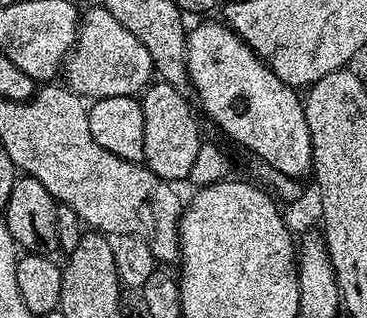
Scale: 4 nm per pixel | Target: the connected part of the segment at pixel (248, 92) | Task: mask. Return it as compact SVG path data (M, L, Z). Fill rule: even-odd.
M203 22L187 35L187 76L203 101L203 110L223 134L228 134L239 146L256 154L260 163L290 178L306 179L311 174L311 137L305 124L303 98L296 87L285 84L259 57L232 32L231 27L219 22Z

